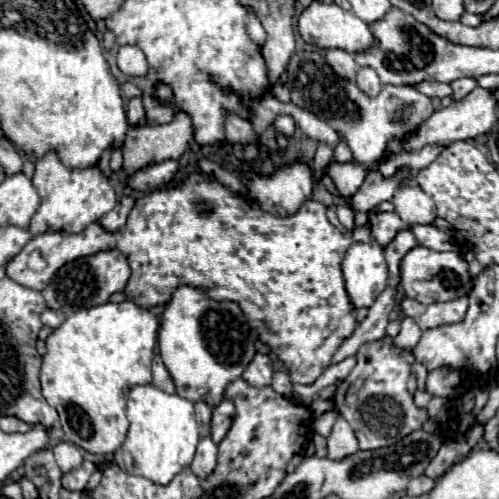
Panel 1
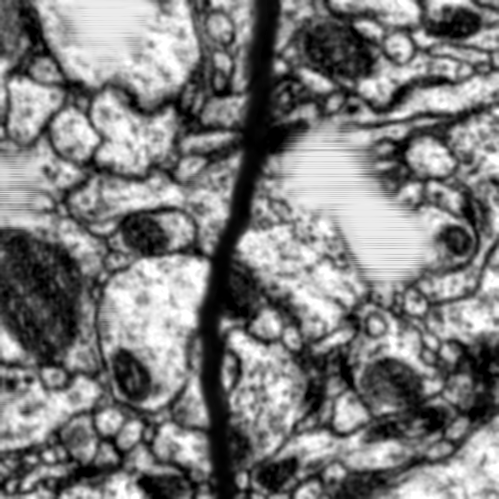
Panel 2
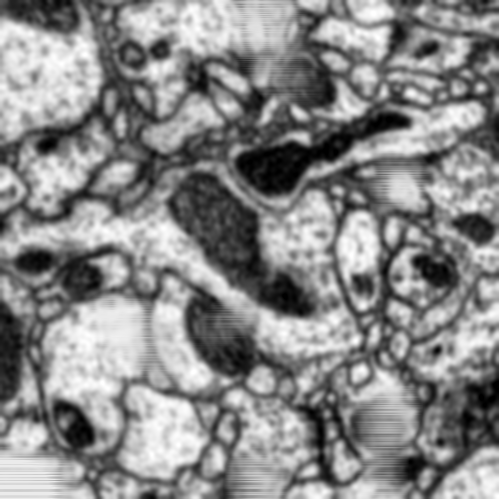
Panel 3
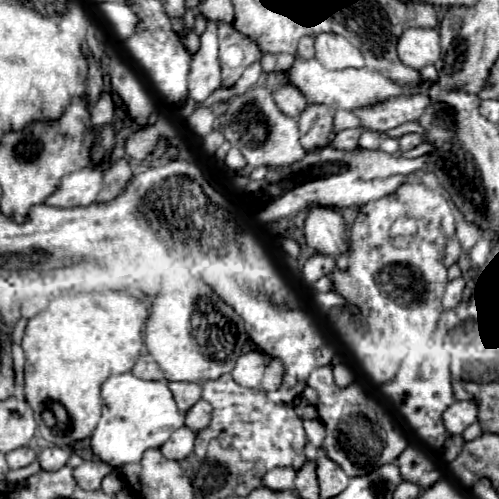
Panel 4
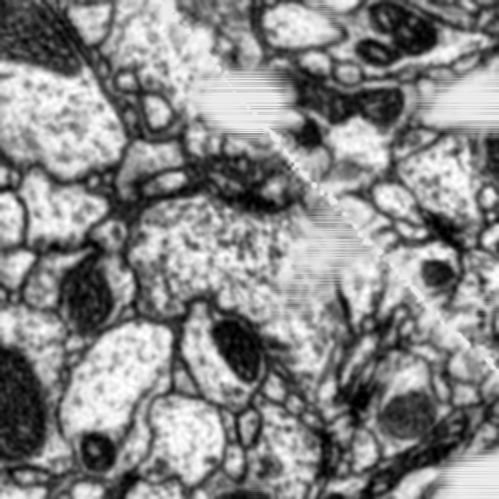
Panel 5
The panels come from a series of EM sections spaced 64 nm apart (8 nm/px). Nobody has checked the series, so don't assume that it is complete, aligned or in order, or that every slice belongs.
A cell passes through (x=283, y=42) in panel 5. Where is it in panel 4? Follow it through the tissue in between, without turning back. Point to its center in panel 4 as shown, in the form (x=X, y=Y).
(x=347, y=89)

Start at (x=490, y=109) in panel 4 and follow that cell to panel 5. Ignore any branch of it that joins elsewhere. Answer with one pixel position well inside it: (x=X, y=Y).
(x=427, y=43)

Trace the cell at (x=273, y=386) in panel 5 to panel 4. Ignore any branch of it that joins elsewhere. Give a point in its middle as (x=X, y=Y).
(x=249, y=371)

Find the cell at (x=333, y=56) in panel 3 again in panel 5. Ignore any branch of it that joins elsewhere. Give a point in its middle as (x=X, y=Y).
(x=315, y=62)

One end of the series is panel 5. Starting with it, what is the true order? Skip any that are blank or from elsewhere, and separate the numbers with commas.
5, 1, 2, 3, 4

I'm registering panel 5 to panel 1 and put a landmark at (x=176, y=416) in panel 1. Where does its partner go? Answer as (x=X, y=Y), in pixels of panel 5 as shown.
(x=200, y=415)

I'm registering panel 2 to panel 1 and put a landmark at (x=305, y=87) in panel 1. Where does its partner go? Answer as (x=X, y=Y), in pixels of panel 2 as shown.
(x=323, y=54)

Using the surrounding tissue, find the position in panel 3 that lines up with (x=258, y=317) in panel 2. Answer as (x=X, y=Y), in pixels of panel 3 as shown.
(x=254, y=376)

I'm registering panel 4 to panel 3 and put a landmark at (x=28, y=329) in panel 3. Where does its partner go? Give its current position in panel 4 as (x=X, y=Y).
(x=13, y=325)

